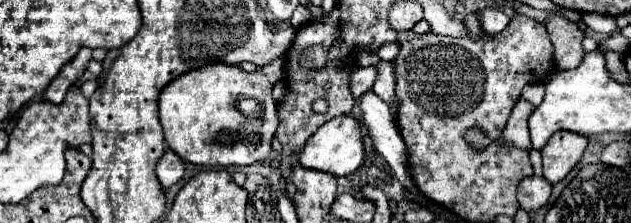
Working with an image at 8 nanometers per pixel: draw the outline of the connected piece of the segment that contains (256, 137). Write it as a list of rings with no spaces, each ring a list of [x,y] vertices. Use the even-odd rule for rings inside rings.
[[[284,57],[258,68],[254,74],[234,64],[214,62],[168,82],[158,96],[158,108],[170,150],[186,162],[206,166],[246,166],[266,160],[278,126],[272,86],[284,79],[285,72]]]

